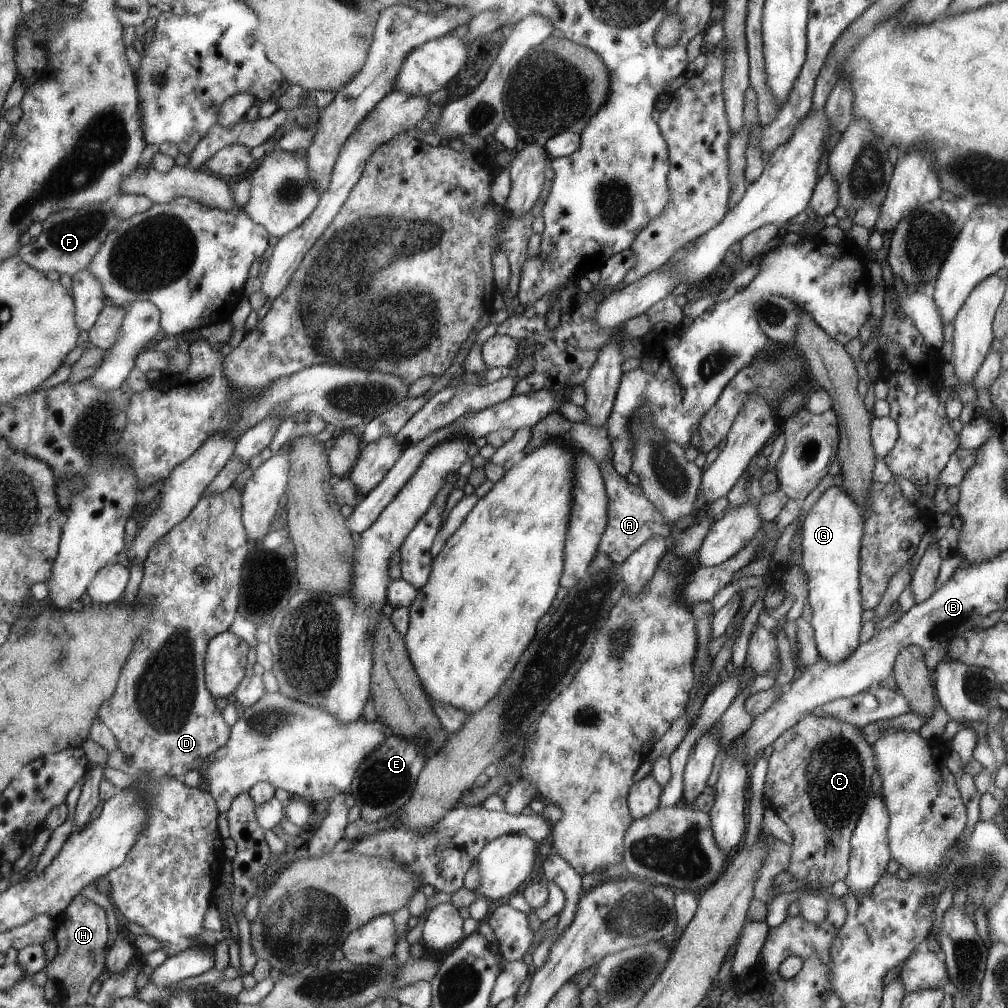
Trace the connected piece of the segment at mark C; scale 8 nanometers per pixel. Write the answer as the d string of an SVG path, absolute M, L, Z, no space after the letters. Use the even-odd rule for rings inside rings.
M810 713L775 738L771 747L773 752L768 759L764 795L769 798L769 808L787 825L793 837L787 868L793 876L791 881L802 881L813 888L828 888L837 881L844 881L849 871L850 840L862 815L873 774L874 752L871 752L871 745L863 737L862 728L837 720L835 716Z

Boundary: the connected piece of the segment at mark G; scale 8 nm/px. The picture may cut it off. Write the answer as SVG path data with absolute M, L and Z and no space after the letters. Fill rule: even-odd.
M834 485L817 498L817 502L811 506L805 516L805 520L800 524L801 542L801 564L807 575L808 596L807 602L811 607L810 626L813 628L815 650L818 658L829 662L829 664L840 664L846 660L851 652L855 651L859 644L859 626L861 626L861 604L859 598L859 544L862 544L861 510L849 494L845 493L839 486Z

